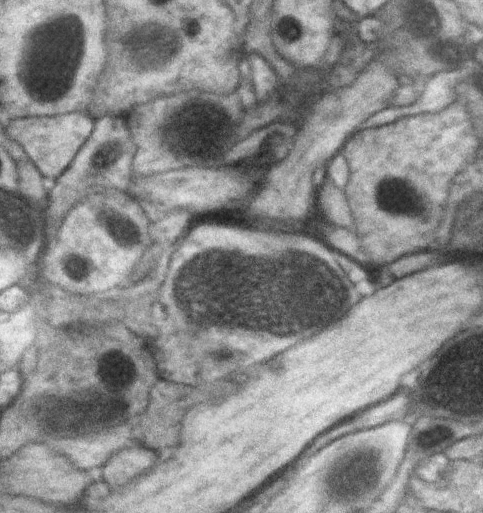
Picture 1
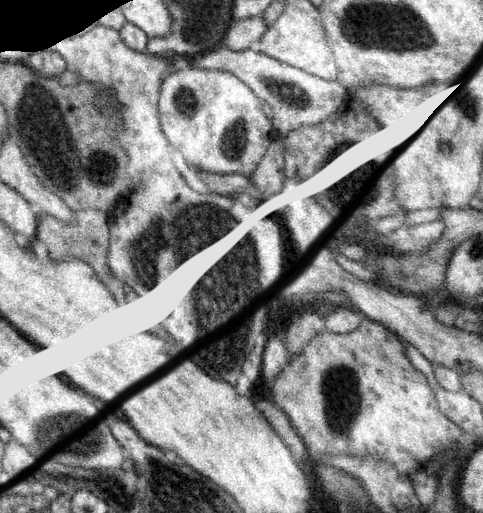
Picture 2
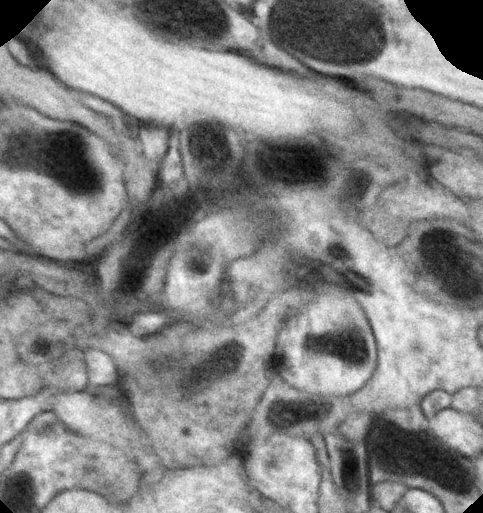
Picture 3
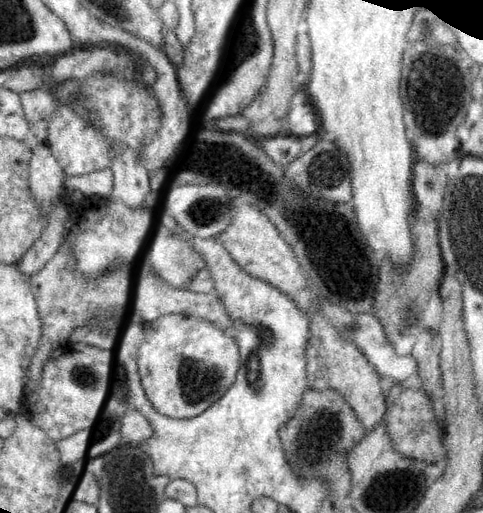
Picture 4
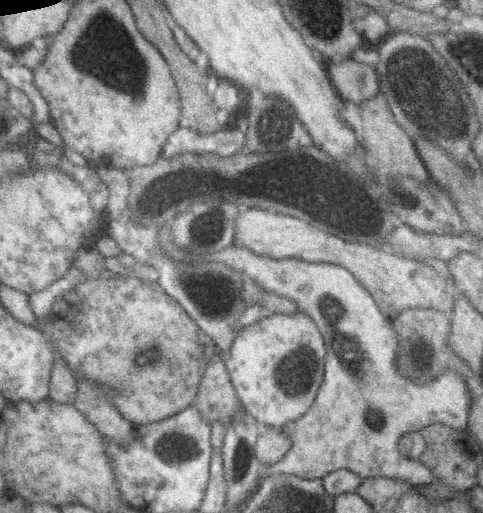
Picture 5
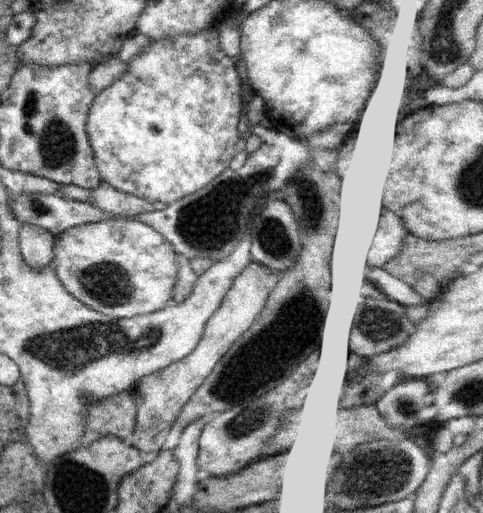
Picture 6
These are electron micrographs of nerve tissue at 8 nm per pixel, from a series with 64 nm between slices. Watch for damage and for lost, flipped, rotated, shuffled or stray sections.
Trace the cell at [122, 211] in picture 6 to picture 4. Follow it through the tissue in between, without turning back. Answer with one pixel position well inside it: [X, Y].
[233, 454]

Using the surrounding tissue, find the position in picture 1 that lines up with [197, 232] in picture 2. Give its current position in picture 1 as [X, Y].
[199, 297]

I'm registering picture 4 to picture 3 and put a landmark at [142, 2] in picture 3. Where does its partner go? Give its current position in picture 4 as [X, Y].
[418, 54]

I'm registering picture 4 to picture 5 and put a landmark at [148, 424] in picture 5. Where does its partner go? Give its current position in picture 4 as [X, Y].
[80, 343]

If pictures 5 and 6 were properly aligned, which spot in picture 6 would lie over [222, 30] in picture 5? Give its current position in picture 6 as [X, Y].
[480, 295]

